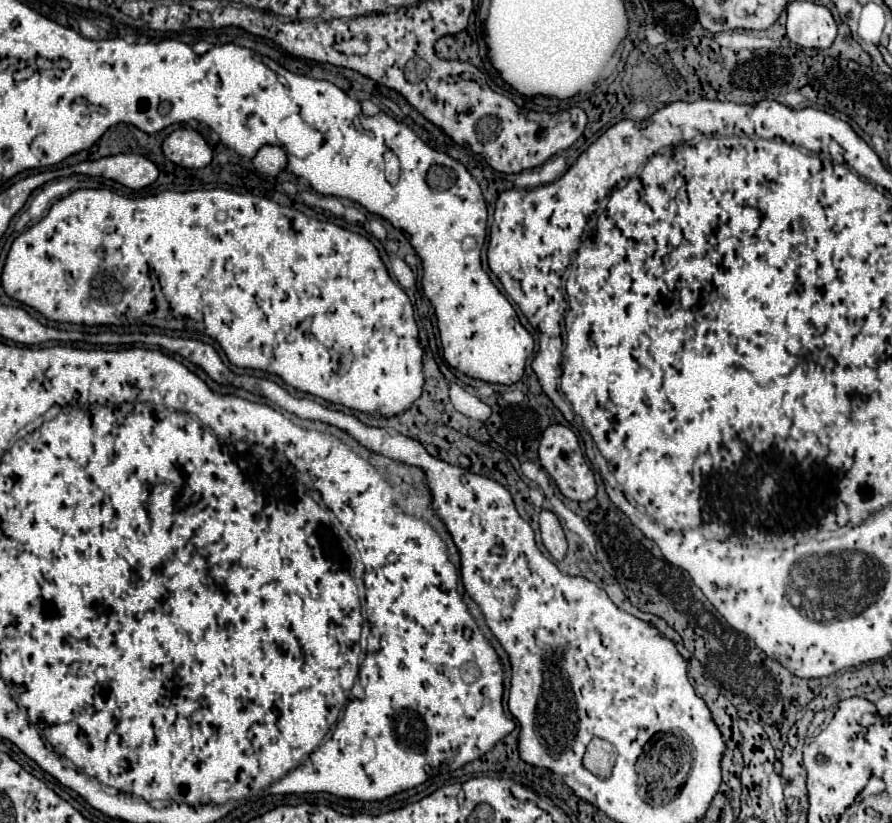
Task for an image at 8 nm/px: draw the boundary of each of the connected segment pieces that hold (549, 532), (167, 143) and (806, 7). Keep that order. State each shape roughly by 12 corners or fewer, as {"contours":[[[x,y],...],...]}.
{"contours":[[[540,513],[540,535],[556,561],[566,557],[568,543],[558,517]],[[181,127],[162,143],[166,159],[186,169],[210,165],[212,149]],[[810,1],[788,5],[786,33],[800,47],[828,49],[836,23]]]}

